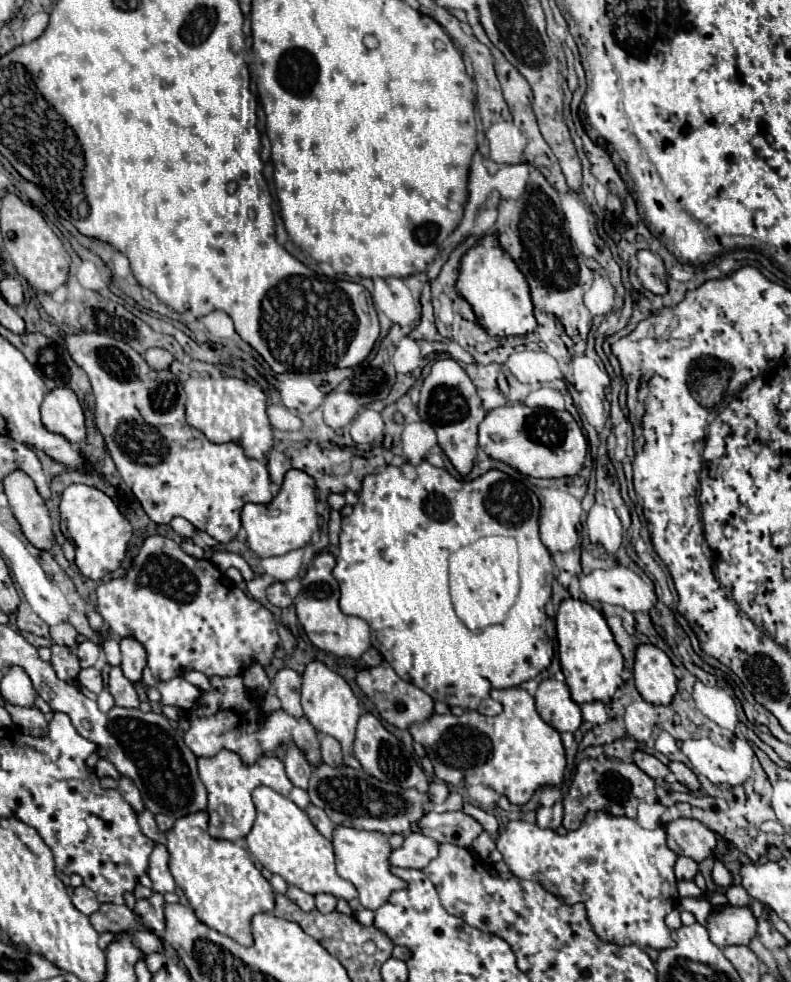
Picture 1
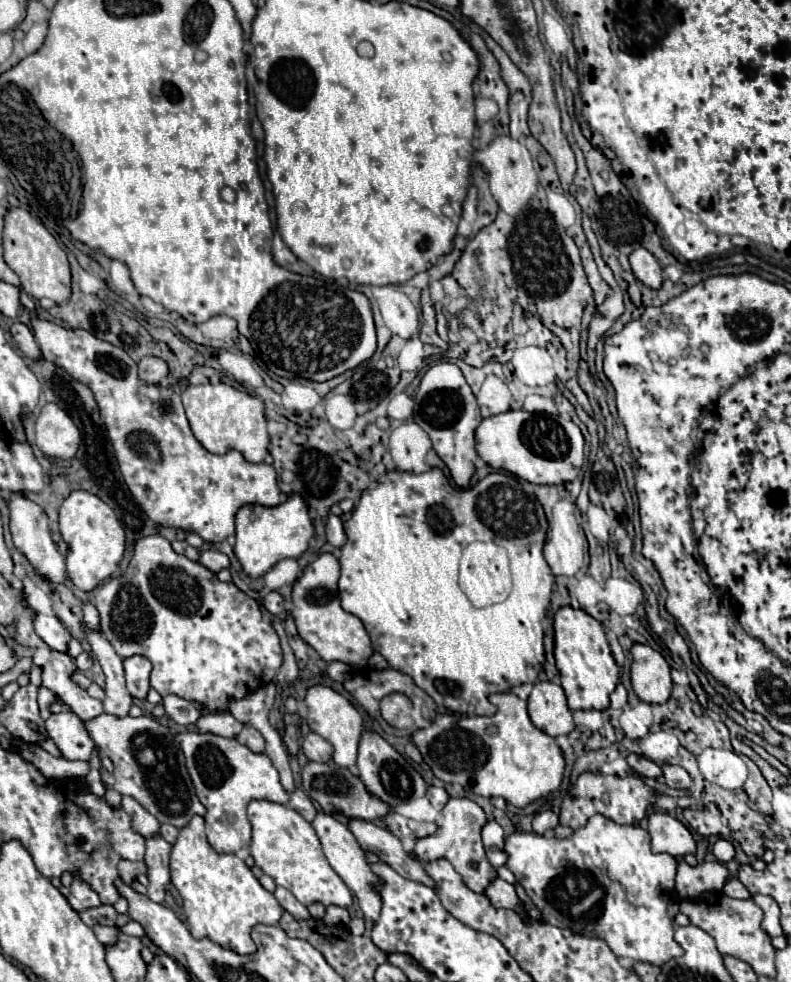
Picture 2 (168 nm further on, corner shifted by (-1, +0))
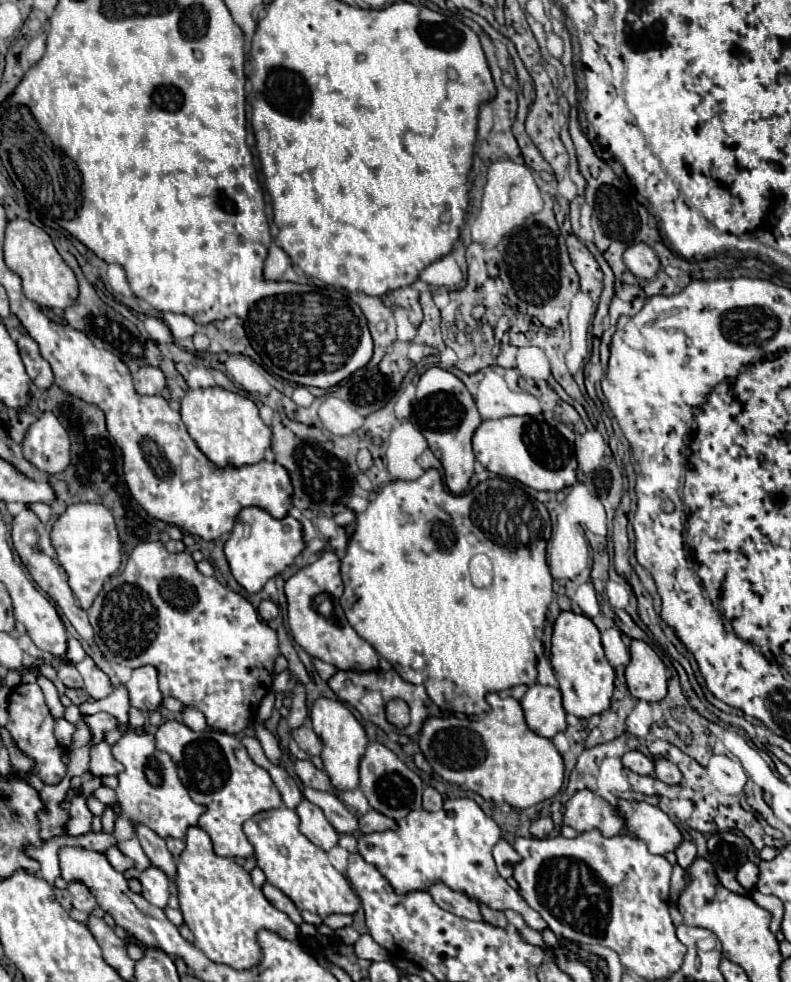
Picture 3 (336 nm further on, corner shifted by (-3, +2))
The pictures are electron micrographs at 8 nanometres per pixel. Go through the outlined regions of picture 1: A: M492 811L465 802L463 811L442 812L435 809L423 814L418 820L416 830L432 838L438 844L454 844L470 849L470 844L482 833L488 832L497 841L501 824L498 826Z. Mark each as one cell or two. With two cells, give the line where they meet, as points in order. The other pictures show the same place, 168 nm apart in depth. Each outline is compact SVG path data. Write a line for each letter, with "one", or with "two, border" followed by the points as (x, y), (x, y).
A: two, border (462, 811), (471, 815), (483, 830)

